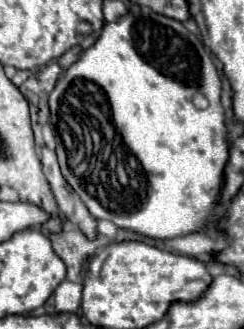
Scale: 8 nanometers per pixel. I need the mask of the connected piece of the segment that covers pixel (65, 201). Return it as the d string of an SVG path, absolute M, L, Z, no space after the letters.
M41 146L41 164L43 164L45 178L47 178L53 194L55 194L59 212L69 222L77 224L85 232L87 238L95 238L95 232L97 232L95 218L87 212L85 204L79 200L79 196L75 194L75 190L61 176L61 170L59 170L59 164L57 164L57 156L47 146Z

